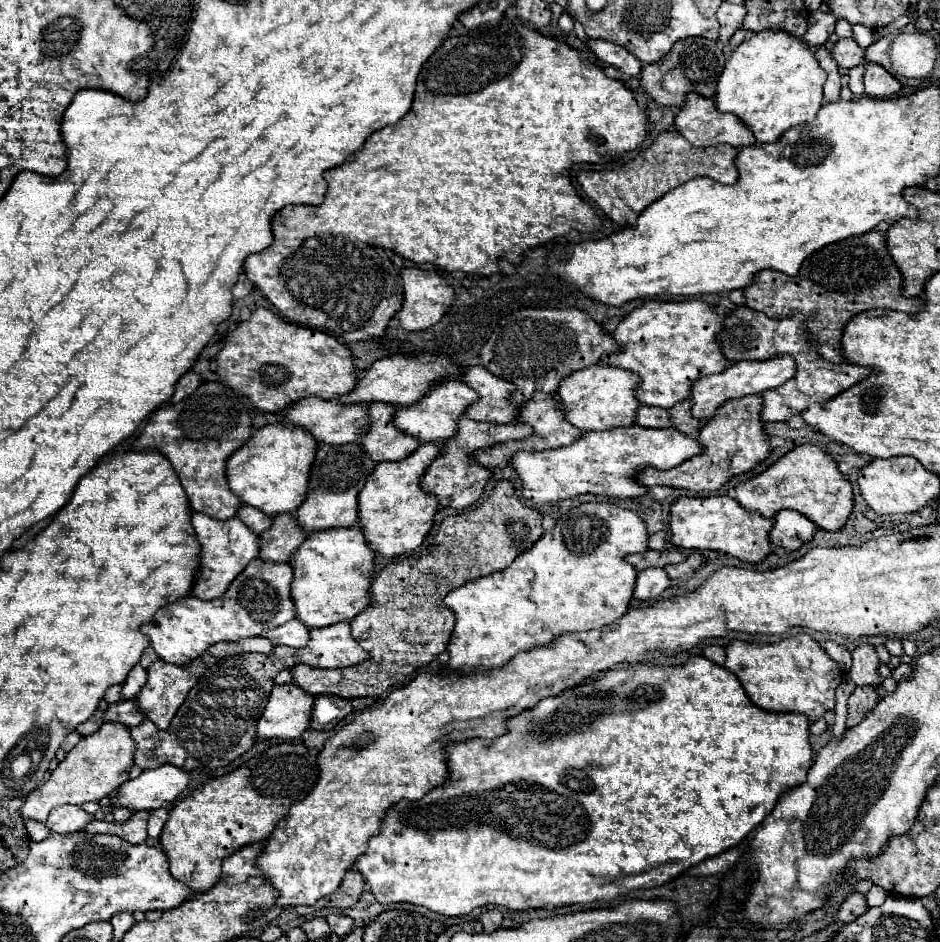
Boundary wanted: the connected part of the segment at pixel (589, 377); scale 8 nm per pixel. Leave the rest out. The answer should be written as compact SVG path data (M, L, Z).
M594 364L580 372L574 372L568 376L560 388L558 394L566 406L566 420L584 430L612 430L622 426L634 426L636 424L636 410L640 408L640 402L636 400L634 392L640 384L640 378L634 372L606 366L606 364Z

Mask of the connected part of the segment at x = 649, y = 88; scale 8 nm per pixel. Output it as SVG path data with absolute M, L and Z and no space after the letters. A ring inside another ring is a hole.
M686 38L672 46L672 50L658 62L646 64L642 68L640 84L654 98L658 106L684 106L686 94L696 92L704 98L714 98L716 82L724 68L724 54L720 46L706 38Z

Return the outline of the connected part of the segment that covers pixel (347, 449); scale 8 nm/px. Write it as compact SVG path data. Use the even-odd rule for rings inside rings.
M358 442L342 446L320 444L310 480L310 486L314 488L296 510L298 524L308 532L328 530L336 526L354 526L358 522L358 492L364 488L374 466L376 462L360 448Z

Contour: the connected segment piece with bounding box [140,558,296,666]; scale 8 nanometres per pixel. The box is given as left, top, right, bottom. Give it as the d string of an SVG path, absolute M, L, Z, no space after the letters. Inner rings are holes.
M256 558L238 574L222 598L204 602L200 598L186 596L162 606L152 622L144 624L140 630L150 636L154 652L164 662L184 666L202 656L204 650L216 642L236 642L240 638L262 636L264 632L296 618L296 606L290 596L292 578L294 570L288 562L276 564Z

